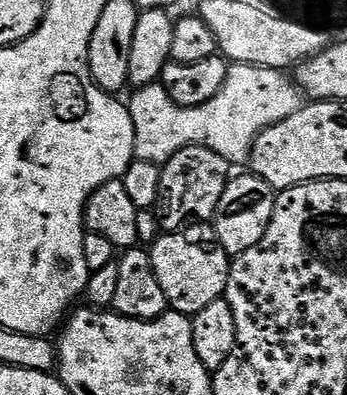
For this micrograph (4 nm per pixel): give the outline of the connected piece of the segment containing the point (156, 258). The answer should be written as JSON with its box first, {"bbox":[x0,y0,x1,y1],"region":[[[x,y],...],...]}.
{"bbox":[148,221,232,314],"region":[[[195,221],[181,230],[159,233],[148,249],[152,272],[156,272],[156,281],[164,291],[167,307],[173,313],[199,314],[212,304],[212,300],[225,295],[232,258],[224,252],[224,244],[220,244],[213,225]]]}

